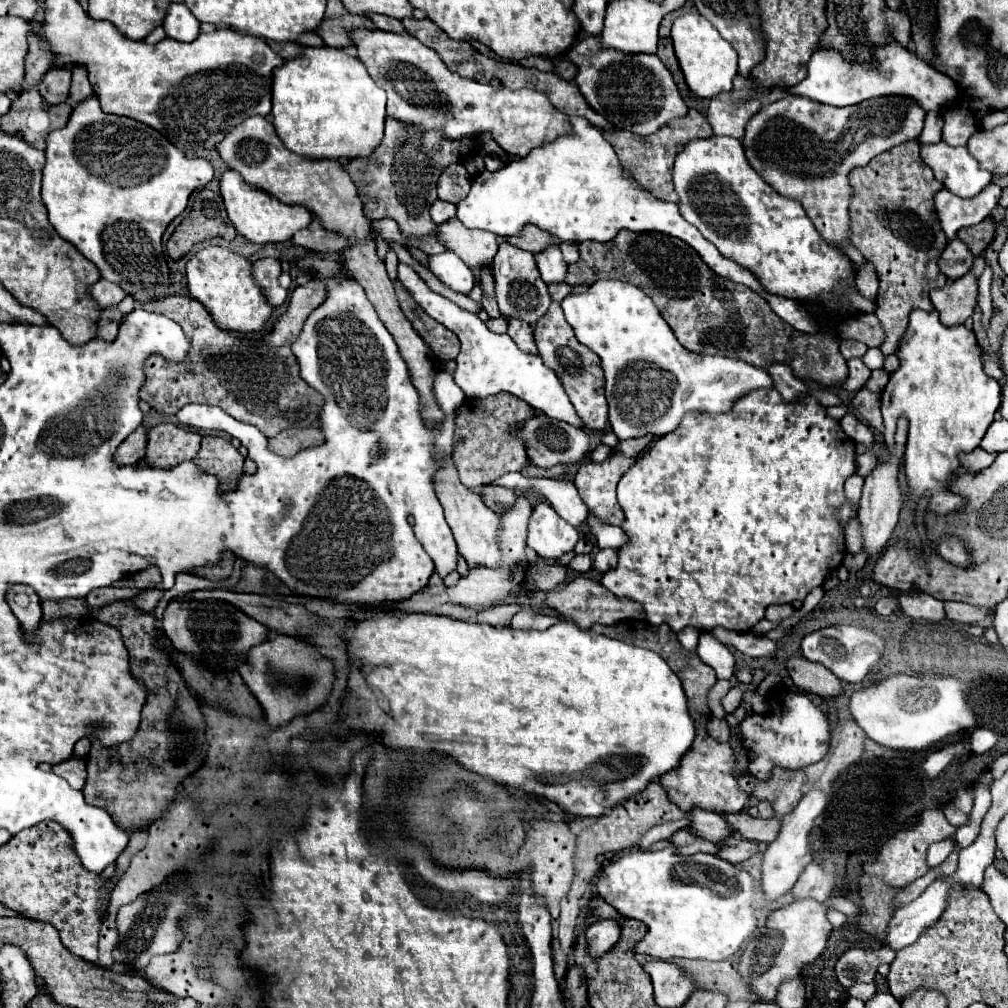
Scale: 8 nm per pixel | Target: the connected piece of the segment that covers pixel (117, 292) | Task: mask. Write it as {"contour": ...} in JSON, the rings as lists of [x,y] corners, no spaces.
{"contour":[[[98,280],[94,286],[90,286],[90,294],[100,304],[102,310],[108,306],[116,306],[126,296],[126,292],[122,288],[118,288],[116,284],[112,284],[108,280]]]}

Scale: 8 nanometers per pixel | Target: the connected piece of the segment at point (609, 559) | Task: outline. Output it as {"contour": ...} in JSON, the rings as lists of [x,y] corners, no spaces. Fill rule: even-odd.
{"contour":[[[612,548],[606,550],[598,550],[598,554],[594,556],[594,570],[598,572],[606,572],[606,570],[614,570],[618,564],[618,552]]]}

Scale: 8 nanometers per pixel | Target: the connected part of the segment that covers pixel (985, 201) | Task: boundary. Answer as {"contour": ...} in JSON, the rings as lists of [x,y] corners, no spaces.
{"contour":[[[990,184],[982,194],[974,198],[960,198],[950,190],[942,188],[934,196],[934,204],[936,204],[936,214],[942,222],[942,230],[946,232],[948,240],[954,240],[960,228],[980,224],[984,218],[988,218],[990,212],[998,206],[1000,194],[1002,188],[996,184]]]}

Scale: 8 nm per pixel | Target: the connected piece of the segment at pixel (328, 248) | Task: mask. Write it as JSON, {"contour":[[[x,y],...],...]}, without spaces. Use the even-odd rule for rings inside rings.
{"contour":[[[316,218],[310,222],[310,226],[298,230],[292,236],[292,242],[312,252],[340,252],[340,248],[344,248],[346,244],[346,240],[340,238],[340,234],[324,230]]]}

